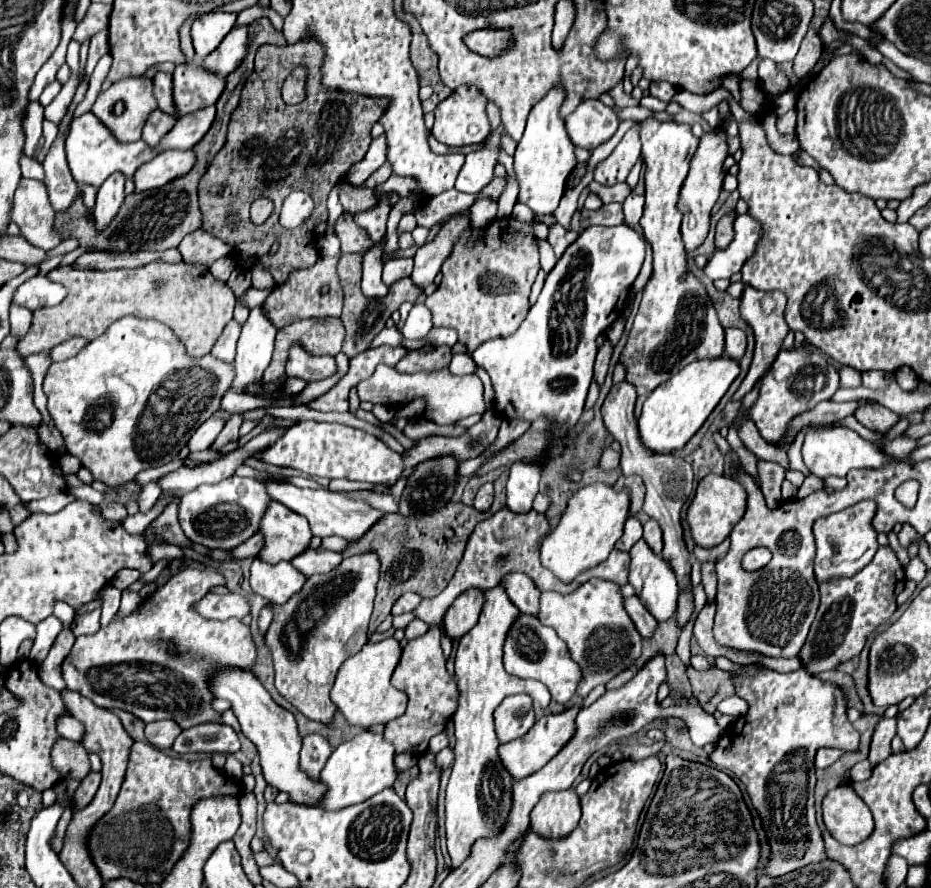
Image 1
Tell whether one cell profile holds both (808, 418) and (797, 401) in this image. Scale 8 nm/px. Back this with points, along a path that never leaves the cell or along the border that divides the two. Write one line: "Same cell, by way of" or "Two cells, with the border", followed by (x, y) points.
Two cells, with the border (774, 444), (785, 434), (789, 422), (796, 415), (813, 409), (822, 401), (831, 400)

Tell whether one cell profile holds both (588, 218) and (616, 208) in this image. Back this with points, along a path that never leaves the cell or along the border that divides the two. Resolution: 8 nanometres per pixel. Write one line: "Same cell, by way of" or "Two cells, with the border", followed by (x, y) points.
Same cell, by way of (602, 212)

